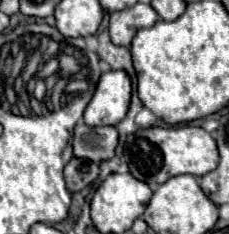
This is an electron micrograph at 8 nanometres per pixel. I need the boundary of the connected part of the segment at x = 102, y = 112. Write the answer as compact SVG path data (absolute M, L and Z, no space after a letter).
M126 71L102 73L98 87L84 111L84 123L90 127L118 125L128 111L132 81Z

